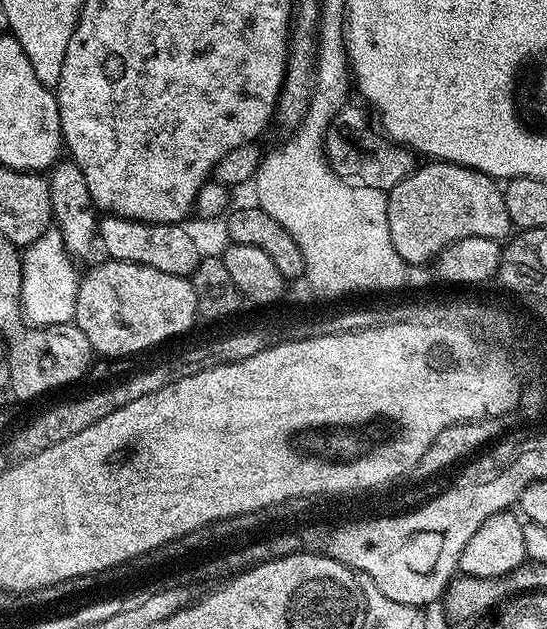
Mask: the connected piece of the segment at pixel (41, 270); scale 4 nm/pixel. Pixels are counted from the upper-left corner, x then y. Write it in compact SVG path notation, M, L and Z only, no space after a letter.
M49 228L42 236L38 236L38 240L34 240L34 244L23 247L22 265L30 275L31 325L43 328L71 323L76 316L76 297L81 275L76 274L77 263L66 252L60 231Z

